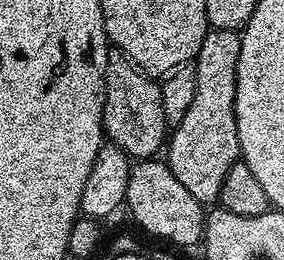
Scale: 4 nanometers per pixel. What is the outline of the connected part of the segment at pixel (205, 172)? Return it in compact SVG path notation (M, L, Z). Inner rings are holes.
M209 28L194 62L198 91L194 91L194 99L182 123L174 126L166 141L166 163L174 179L178 179L178 183L202 203L219 202L222 183L226 183L226 171L241 160L236 122L239 58L240 33L235 29Z

